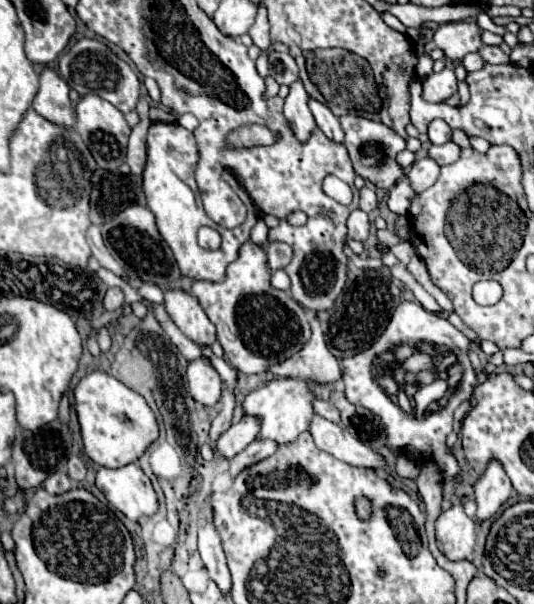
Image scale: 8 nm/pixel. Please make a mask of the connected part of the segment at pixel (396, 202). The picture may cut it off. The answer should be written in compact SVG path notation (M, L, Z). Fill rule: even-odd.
M403 177L399 183L395 183L387 197L387 207L395 215L407 215L411 201L415 197L415 191L411 191L411 185L407 183L407 177Z

